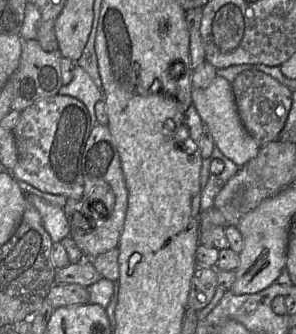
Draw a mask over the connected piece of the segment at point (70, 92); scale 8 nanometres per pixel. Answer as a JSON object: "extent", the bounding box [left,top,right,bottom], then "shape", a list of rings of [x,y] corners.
{"extent":[58,64,102,128],"shape":[[[78,64],[75,65],[74,76],[68,85],[62,85],[58,92],[80,100],[88,109],[91,125],[94,128],[97,123],[95,105],[102,99],[101,90],[95,85],[88,73]]]}

